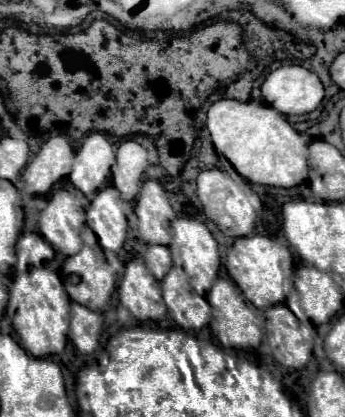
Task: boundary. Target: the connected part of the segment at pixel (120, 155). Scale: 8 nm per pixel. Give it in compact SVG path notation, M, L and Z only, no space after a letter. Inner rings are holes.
M126 139L120 143L116 150L116 164L111 168L112 183L122 194L124 200L132 202L134 196L140 190L140 178L146 170L146 150L134 142L134 139Z

